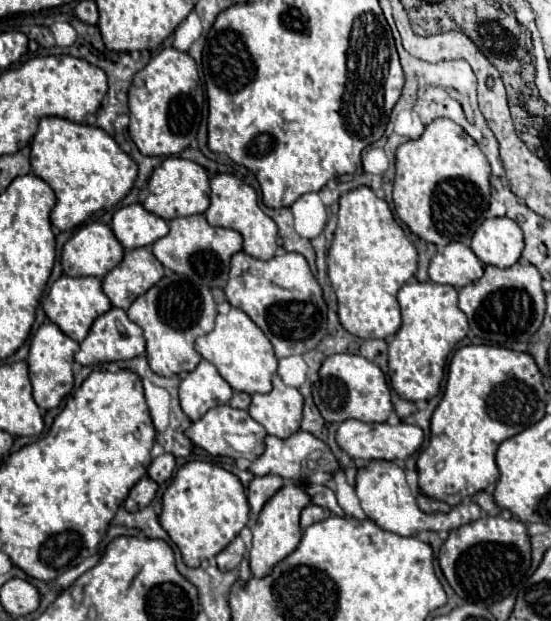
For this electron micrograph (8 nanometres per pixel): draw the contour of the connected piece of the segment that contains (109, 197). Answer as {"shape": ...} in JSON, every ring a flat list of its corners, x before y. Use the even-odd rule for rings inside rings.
{"shape":[[61,117,41,119,31,143,31,167,57,195,51,223,61,231,85,223,99,209,113,209,131,191,137,177,137,163,103,129]]}

